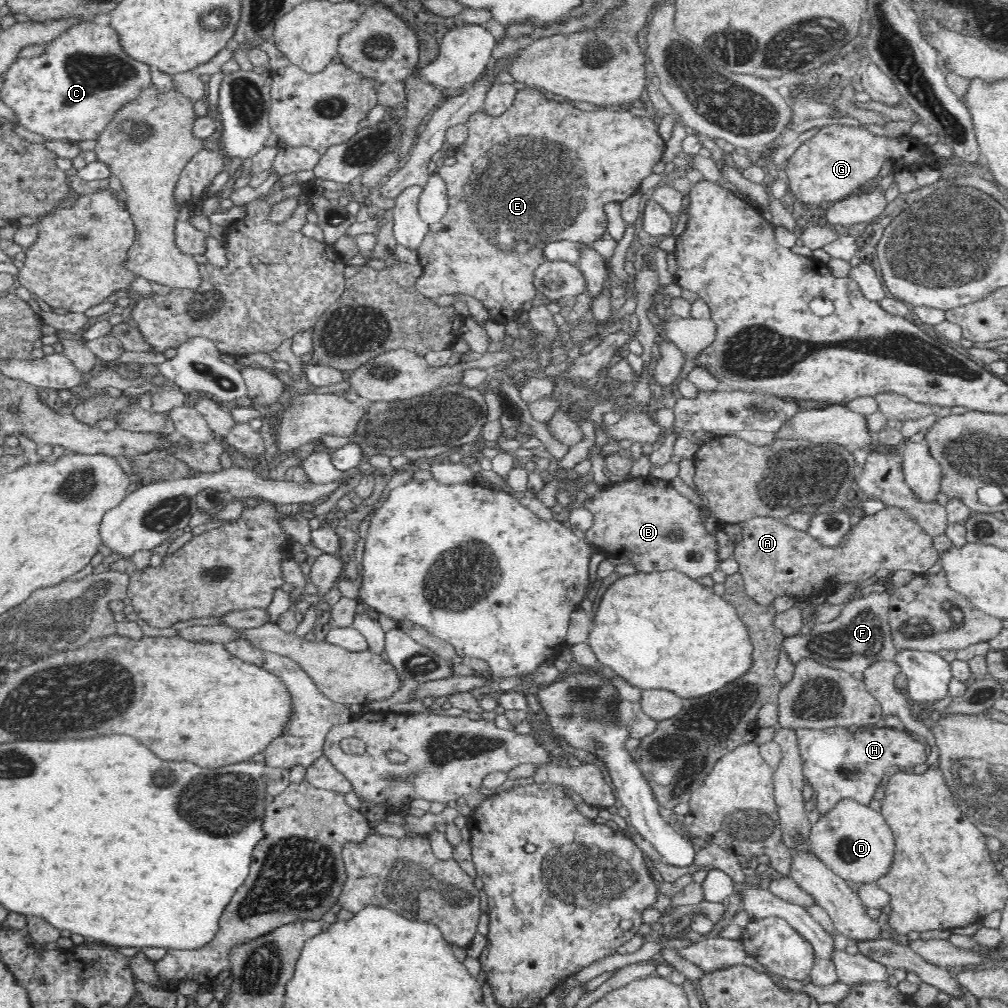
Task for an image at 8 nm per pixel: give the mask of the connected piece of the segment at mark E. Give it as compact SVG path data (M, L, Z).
M516 85L516 89L514 102L509 104L509 107L506 107L502 114L492 116L482 108L470 113L463 122L462 125L467 128L468 136L458 148L454 148L456 164L452 164L452 166L444 165L437 170L444 179L447 190L448 211L437 223L442 224L442 230L438 229L437 232L428 230L416 250L420 266L422 266L422 274L416 280L417 291L422 292L422 295L430 296L432 299L441 295L471 296L488 310L490 319L496 319L498 322L503 321L504 324L514 319L521 320L524 318L525 313L523 312L522 304L527 300L530 300L533 304L540 301L534 288L534 280L535 270L544 261L541 251L539 251L541 243L552 239L566 239L582 240L583 242L594 244L594 241L598 240L606 232L606 218L601 206L608 201L622 202L636 189L640 188L642 180L652 173L652 168L660 161L662 154L665 152L665 142L660 137L657 122L654 122L650 117L634 115L626 106L585 107L558 97L555 100L554 98L548 98L540 88Z

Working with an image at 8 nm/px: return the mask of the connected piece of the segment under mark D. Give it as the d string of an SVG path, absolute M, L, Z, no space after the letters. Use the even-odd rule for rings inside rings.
M840 797L829 809L819 813L818 820L809 823L807 840L822 862L852 884L875 882L876 877L887 871L893 851L893 838L883 814L854 797Z

